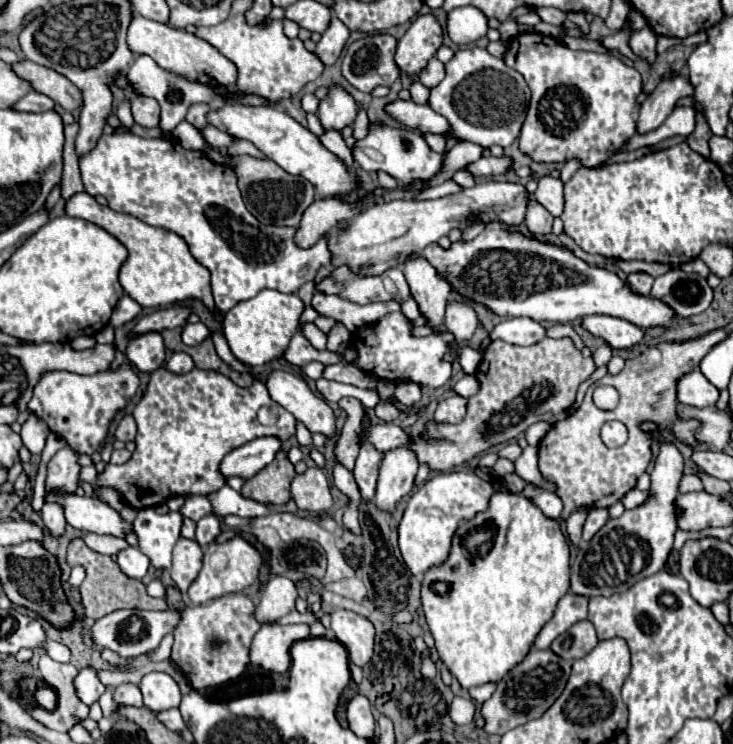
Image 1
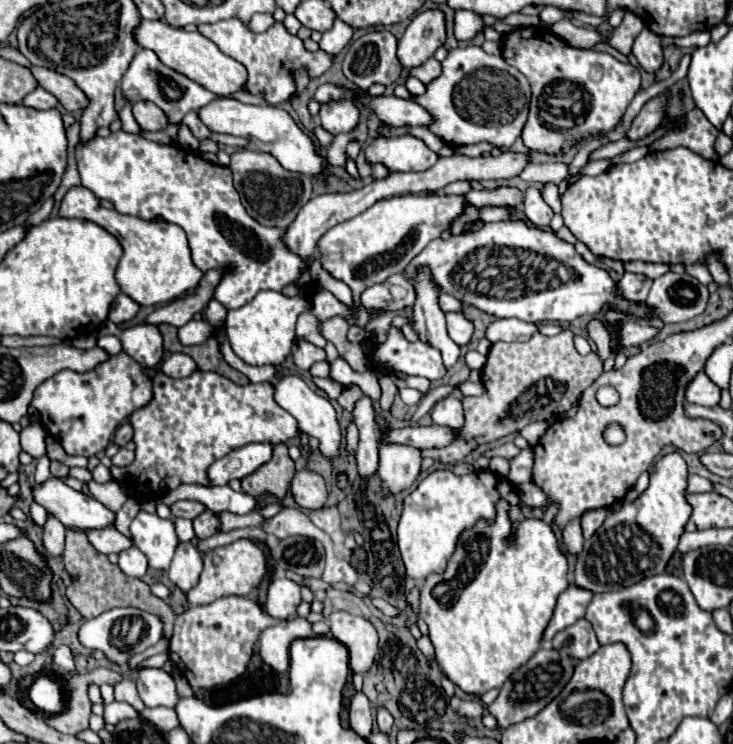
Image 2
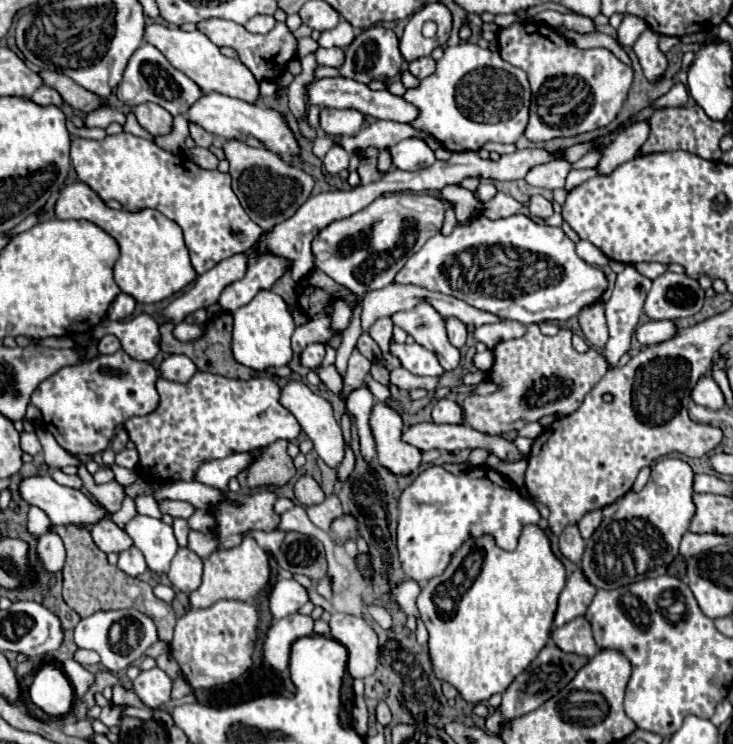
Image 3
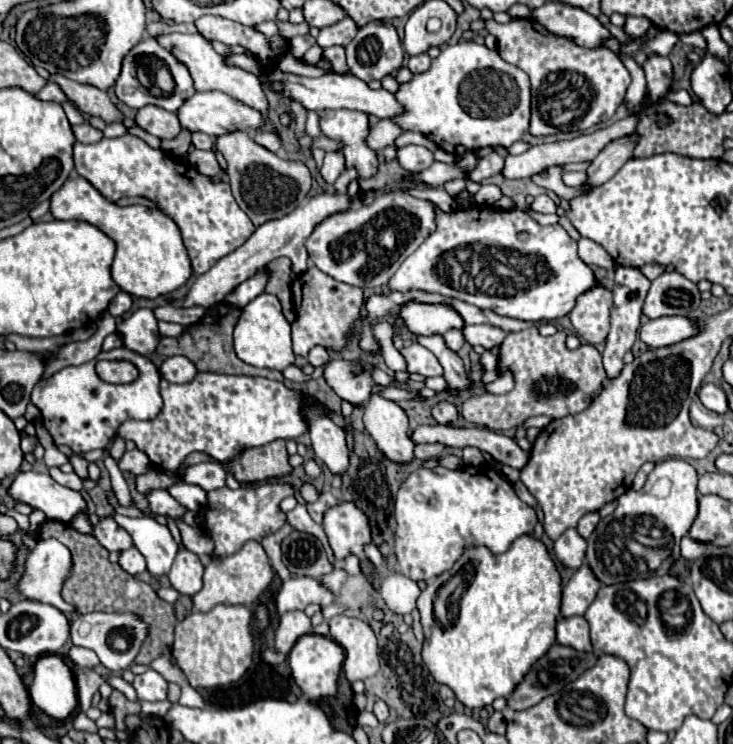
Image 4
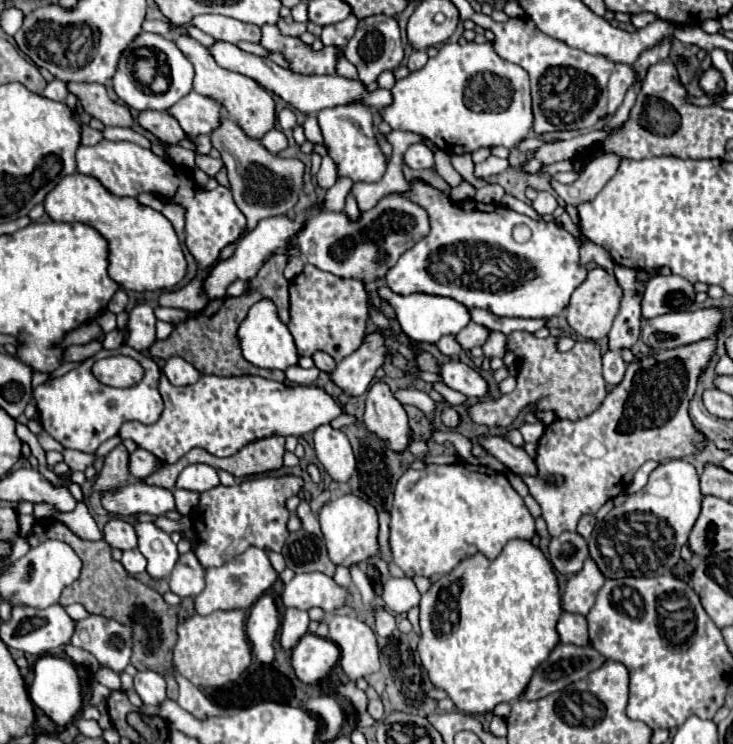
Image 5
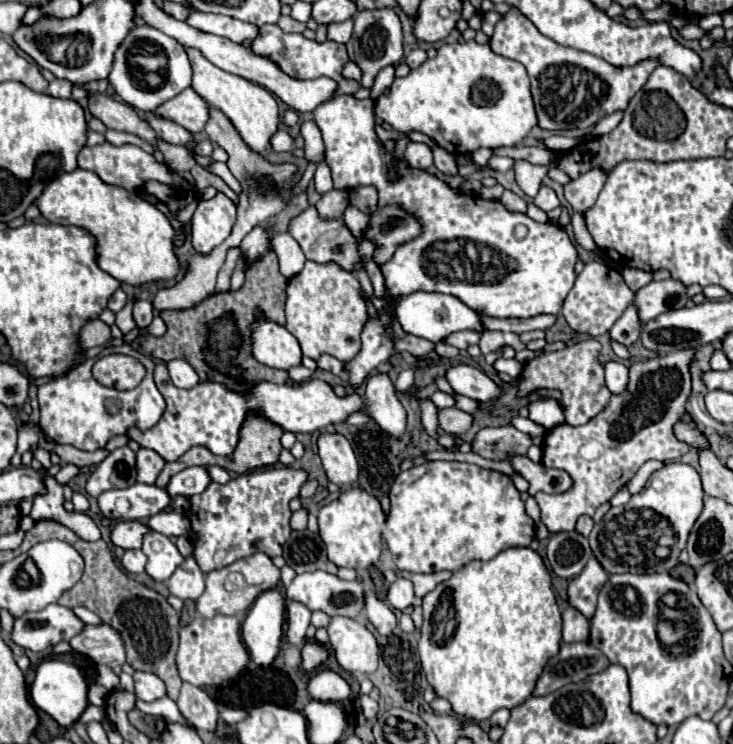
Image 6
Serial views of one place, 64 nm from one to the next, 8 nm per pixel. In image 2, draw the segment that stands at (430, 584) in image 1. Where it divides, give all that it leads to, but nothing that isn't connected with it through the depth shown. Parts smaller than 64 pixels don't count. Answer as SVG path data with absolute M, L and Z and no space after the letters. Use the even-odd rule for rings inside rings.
M502 500L496 520L492 524L482 520L476 528L464 532L444 574L428 576L420 590L420 612L428 624L436 662L458 688L474 696L482 696L492 688L500 690L502 684L536 654L542 646L542 636L552 618L556 598L568 588L566 556L558 550L556 536L546 522L524 520L516 530L516 544L512 548L504 544L506 530L510 530L508 504Z

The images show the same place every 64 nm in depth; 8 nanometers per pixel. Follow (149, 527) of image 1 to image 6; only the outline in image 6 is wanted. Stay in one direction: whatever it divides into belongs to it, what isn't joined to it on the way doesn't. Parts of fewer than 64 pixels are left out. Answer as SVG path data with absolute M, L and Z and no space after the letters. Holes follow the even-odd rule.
M150 532L144 536L142 552L148 556L146 574L158 582L166 582L184 562L184 556L178 552L178 548L160 532Z

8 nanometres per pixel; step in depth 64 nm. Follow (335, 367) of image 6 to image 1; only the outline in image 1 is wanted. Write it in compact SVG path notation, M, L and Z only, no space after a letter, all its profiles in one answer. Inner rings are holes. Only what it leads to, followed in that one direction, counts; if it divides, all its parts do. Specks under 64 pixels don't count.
M294 334L292 336L292 340L290 340L290 346L288 346L288 350L284 352L284 358L290 362L290 364L294 364L294 366L298 366L298 368L304 368L308 362L312 362L312 360L318 360L318 362L322 362L324 366L330 366L330 364L336 364L336 362L340 362L340 356L338 354L332 354L332 352L328 352L328 350L316 350L302 334Z

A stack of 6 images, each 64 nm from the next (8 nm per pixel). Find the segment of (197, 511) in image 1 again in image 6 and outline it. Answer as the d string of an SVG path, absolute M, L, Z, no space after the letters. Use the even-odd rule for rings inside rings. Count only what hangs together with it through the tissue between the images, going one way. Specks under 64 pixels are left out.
M134 484L124 490L108 490L98 496L98 506L104 518L110 520L140 520L150 518L170 504L168 492L158 486Z

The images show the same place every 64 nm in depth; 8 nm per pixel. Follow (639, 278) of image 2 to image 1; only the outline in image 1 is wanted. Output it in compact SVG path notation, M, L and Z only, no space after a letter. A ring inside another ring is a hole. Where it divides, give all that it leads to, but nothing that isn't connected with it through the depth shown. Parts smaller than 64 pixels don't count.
M644 272L628 274L628 278L626 278L628 288L630 288L634 294L642 294L642 296L646 296L646 294L650 292L652 282L654 282L654 278L652 278L652 276L648 276L648 274L644 274Z

